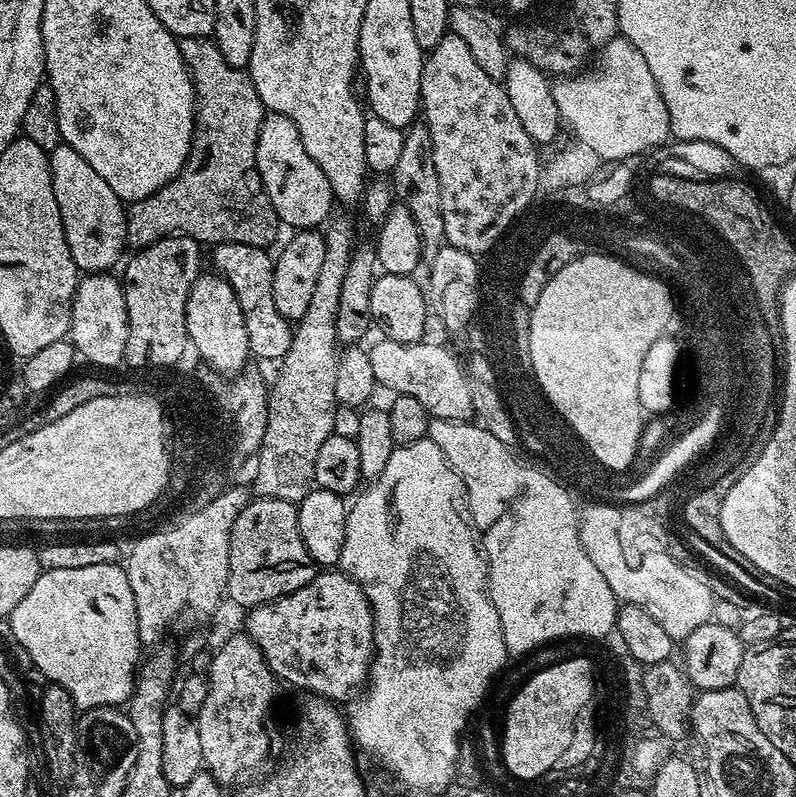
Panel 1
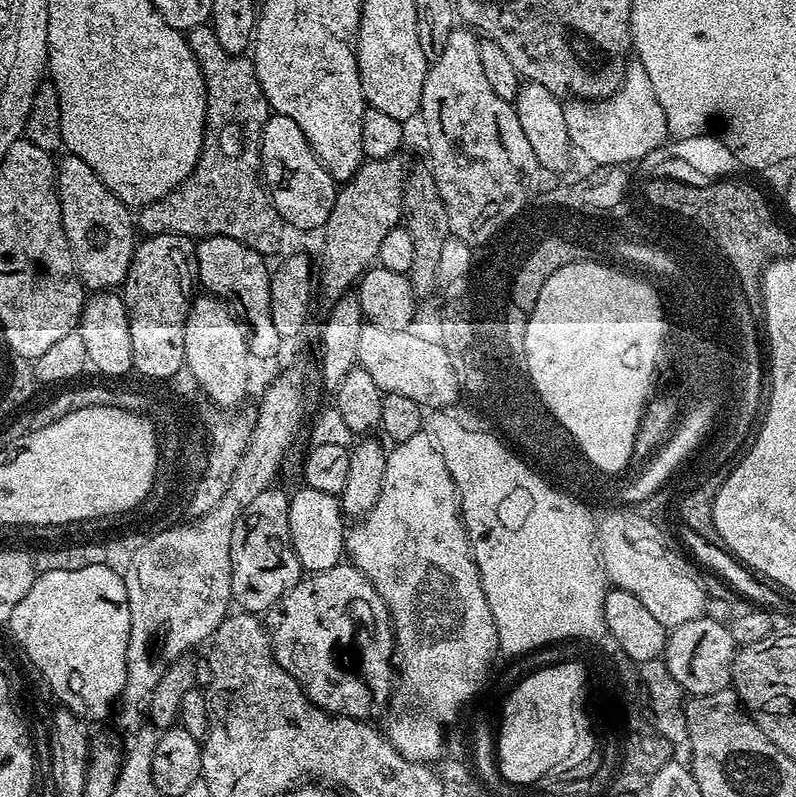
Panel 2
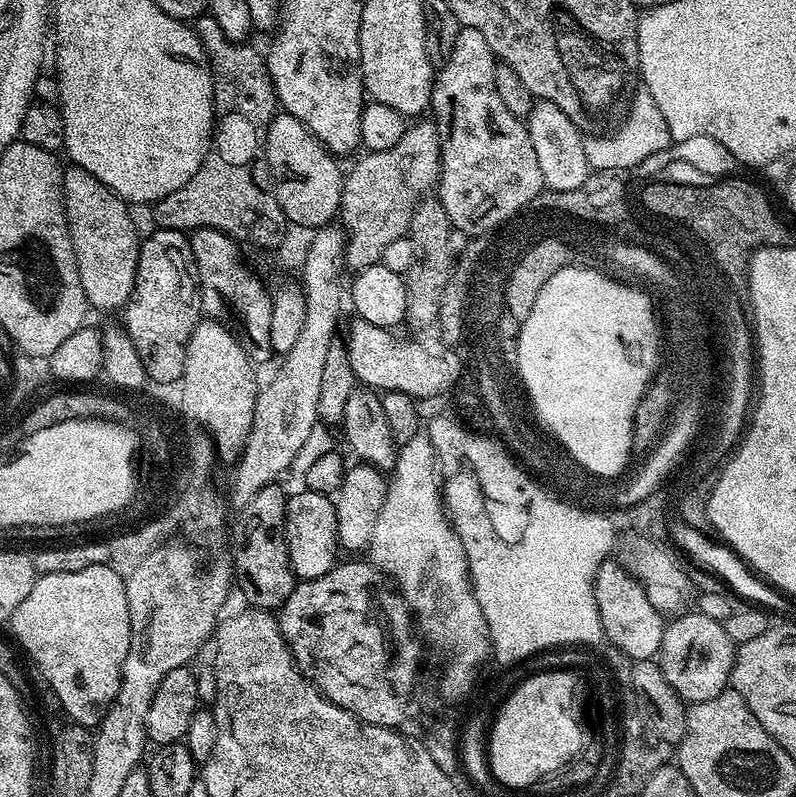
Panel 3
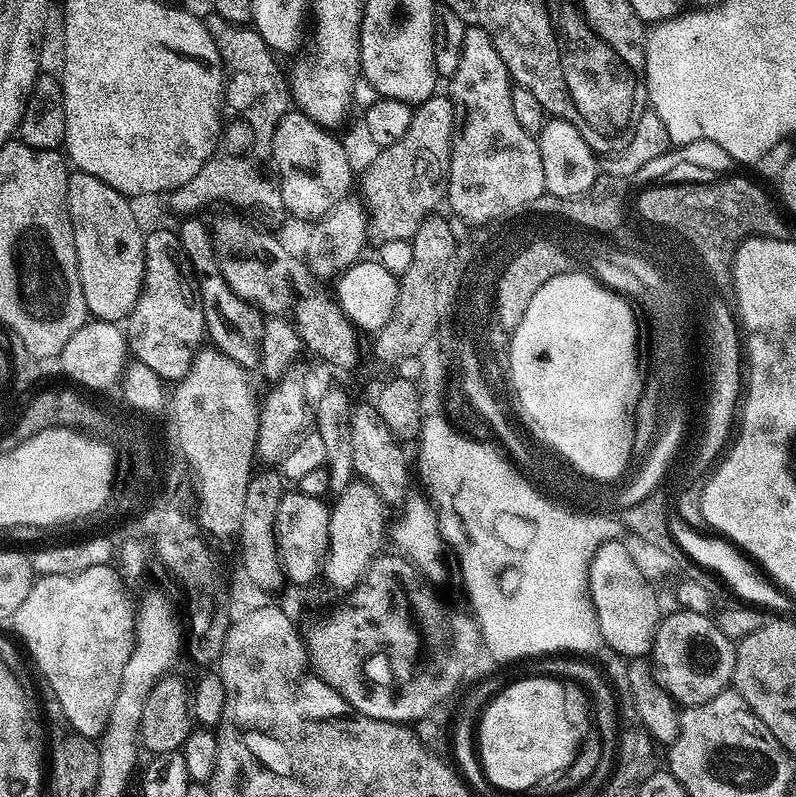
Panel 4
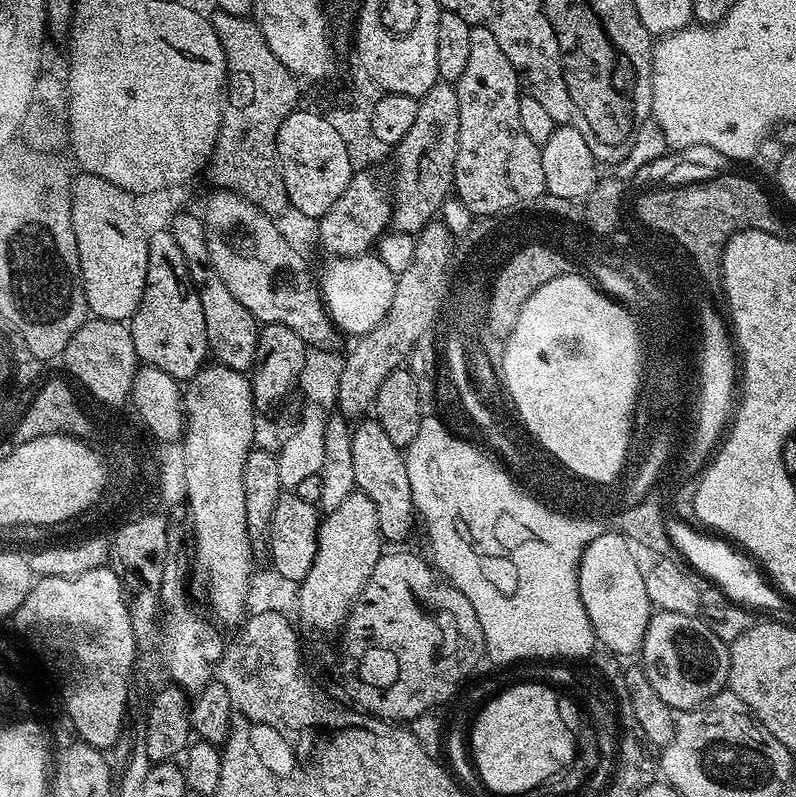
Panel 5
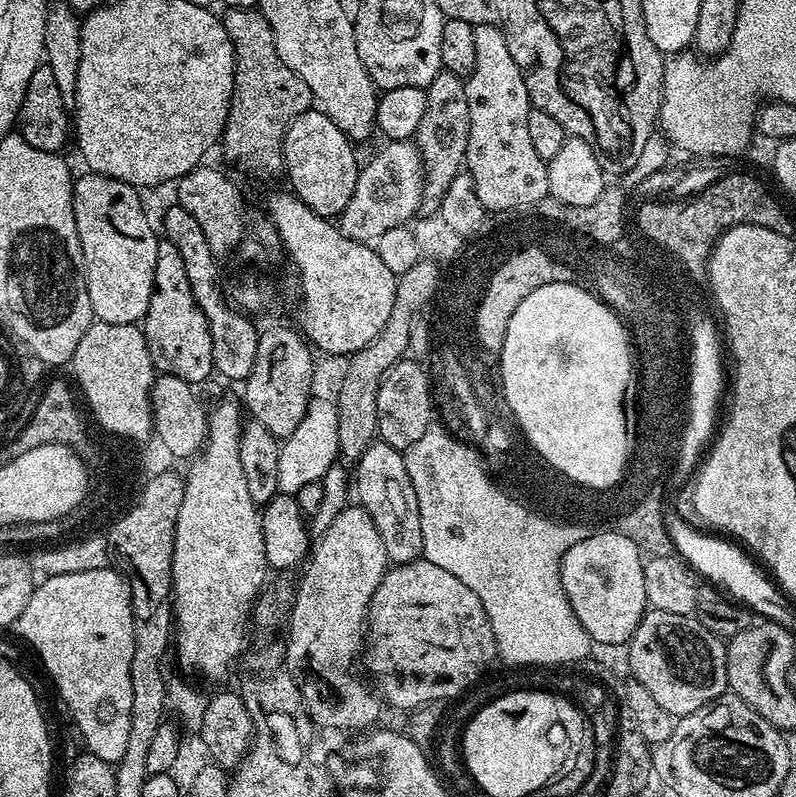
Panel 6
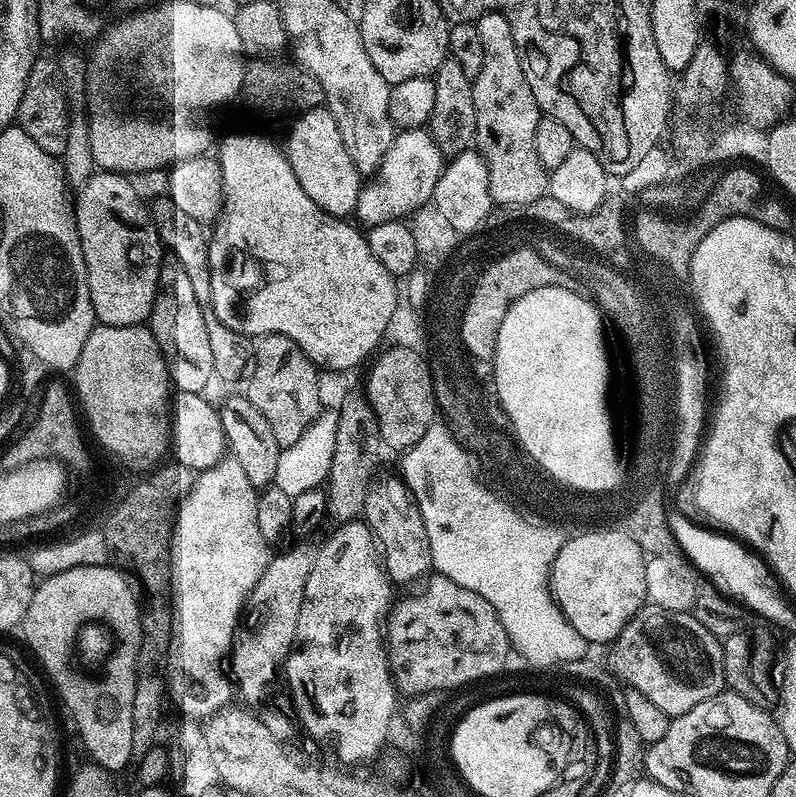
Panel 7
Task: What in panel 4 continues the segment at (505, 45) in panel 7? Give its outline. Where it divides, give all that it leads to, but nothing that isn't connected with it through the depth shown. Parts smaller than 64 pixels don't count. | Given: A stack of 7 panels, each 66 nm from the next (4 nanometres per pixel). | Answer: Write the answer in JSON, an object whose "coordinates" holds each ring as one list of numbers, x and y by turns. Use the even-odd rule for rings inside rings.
{"coordinates":[[465,27,458,70,454,70,447,84,447,95,456,111,447,207,452,207,457,219,465,219,470,213,483,221,536,196,543,176,540,146,537,137,524,130,514,115,511,106,514,84,506,70,506,62,502,62,502,54,498,54,486,30]]}

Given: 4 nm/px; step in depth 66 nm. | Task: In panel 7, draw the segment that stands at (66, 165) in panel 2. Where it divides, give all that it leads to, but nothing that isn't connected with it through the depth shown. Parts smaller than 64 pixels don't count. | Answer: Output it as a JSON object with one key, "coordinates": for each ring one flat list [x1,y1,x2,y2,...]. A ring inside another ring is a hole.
{"coordinates":[[97,170,74,196,78,238,82,242,82,258,86,262,86,278,90,286,90,302,97,321,110,326,144,324,151,317,160,286,160,266,166,256,149,205,135,193,132,183,127,175]]}

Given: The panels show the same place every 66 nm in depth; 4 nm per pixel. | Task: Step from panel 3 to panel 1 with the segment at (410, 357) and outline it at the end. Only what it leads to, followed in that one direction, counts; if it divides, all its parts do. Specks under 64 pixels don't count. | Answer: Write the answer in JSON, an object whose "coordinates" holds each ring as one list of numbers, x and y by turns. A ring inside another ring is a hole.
{"coordinates":[[380,338,376,345,371,345,368,357,370,366,374,366,374,378,381,389,389,388,389,393,418,398,422,406,431,408,430,412,440,413,446,419,460,416,468,411,468,394,473,385,463,376,464,368,456,361,456,356,448,348,443,348,440,344,399,344,387,338]]}

